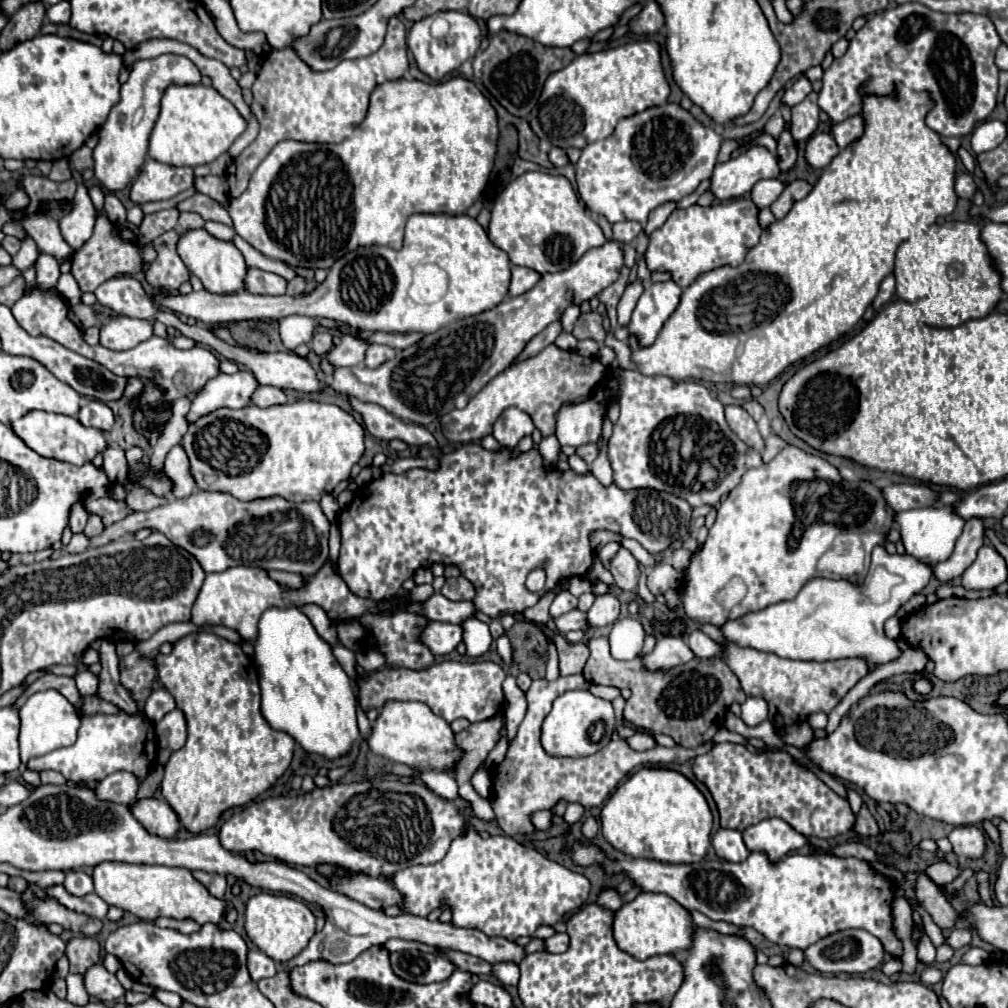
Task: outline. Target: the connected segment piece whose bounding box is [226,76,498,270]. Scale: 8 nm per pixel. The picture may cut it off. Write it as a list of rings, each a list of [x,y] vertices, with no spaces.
[[[454,76],[446,82],[436,82],[428,84],[422,80],[390,80],[384,84],[378,84],[372,90],[370,96],[370,108],[364,118],[364,122],[354,130],[350,138],[346,138],[340,144],[306,144],[306,142],[296,142],[296,140],[284,140],[272,148],[272,152],[260,162],[256,172],[250,178],[250,184],[246,192],[230,200],[226,204],[228,214],[234,220],[234,230],[240,234],[248,244],[252,244],[256,250],[260,250],[264,256],[280,260],[290,264],[292,268],[330,268],[340,256],[346,252],[354,250],[356,246],[370,246],[370,244],[384,244],[390,248],[400,248],[402,238],[404,238],[404,226],[410,214],[416,212],[446,212],[446,214],[464,214],[474,200],[482,194],[484,186],[489,181],[492,166],[494,166],[494,156],[496,156],[496,140],[498,140],[498,116],[488,98],[476,88],[474,82]]]

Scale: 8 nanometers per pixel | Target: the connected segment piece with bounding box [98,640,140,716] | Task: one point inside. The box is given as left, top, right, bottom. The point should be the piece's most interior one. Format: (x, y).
(111, 689)

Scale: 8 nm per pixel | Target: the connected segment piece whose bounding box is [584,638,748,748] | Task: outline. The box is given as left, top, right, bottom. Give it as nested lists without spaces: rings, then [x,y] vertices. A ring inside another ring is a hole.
[[[608,638],[588,640],[590,658],[584,666],[584,676],[596,676],[596,684],[630,688],[632,696],[626,700],[624,716],[636,724],[654,732],[678,738],[678,746],[696,748],[710,742],[712,736],[724,726],[724,716],[734,702],[744,702],[748,696],[740,688],[736,674],[724,664],[722,658],[694,658],[682,666],[670,670],[648,670],[644,668],[642,656],[630,662],[612,658]]]

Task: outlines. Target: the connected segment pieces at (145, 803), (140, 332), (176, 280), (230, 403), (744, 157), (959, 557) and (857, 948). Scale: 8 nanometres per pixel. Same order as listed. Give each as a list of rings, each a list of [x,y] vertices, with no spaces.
[[[142,798],[132,804],[134,818],[150,832],[162,838],[174,838],[180,830],[180,822],[176,812],[168,806],[166,800],[158,798]]]
[[[116,316],[100,328],[100,344],[110,350],[130,350],[152,336],[152,322]]]
[[[164,232],[154,240],[154,248],[158,250],[156,260],[146,270],[146,280],[156,290],[178,290],[182,282],[188,280],[188,268],[176,254],[178,232]]]
[[[240,370],[236,374],[218,374],[216,378],[208,380],[208,384],[196,394],[196,398],[192,400],[192,408],[188,412],[188,422],[194,422],[196,418],[212,412],[212,410],[218,410],[222,406],[226,408],[246,408],[248,404],[252,404],[252,392],[256,392],[258,388],[258,382],[256,378],[252,376],[252,372],[246,372],[246,370]]]
[[[752,146],[724,164],[716,164],[710,190],[718,200],[746,196],[762,178],[778,178],[778,156],[764,146]]]
[[[966,520],[964,532],[956,540],[956,548],[952,556],[946,562],[936,564],[934,574],[940,582],[954,580],[956,576],[962,576],[964,570],[976,560],[976,554],[980,546],[984,544],[984,522],[982,520]]]
[[[840,930],[836,934],[830,934],[830,936],[818,940],[816,944],[808,946],[804,950],[804,956],[810,962],[810,966],[814,966],[818,972],[862,974],[862,972],[868,972],[868,970],[876,968],[882,962],[884,948],[882,948],[880,940],[866,930]]]

